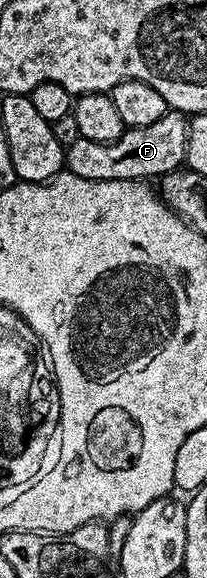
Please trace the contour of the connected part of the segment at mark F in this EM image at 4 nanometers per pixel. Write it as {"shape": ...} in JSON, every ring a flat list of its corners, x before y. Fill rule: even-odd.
{"shape":[[169,110,155,124,130,126,119,136,119,140,99,144,95,140,78,138,65,147,64,169,74,179,82,182,110,182,111,180,159,180,172,170,182,169,187,152,189,124,186,115,178,110]]}

